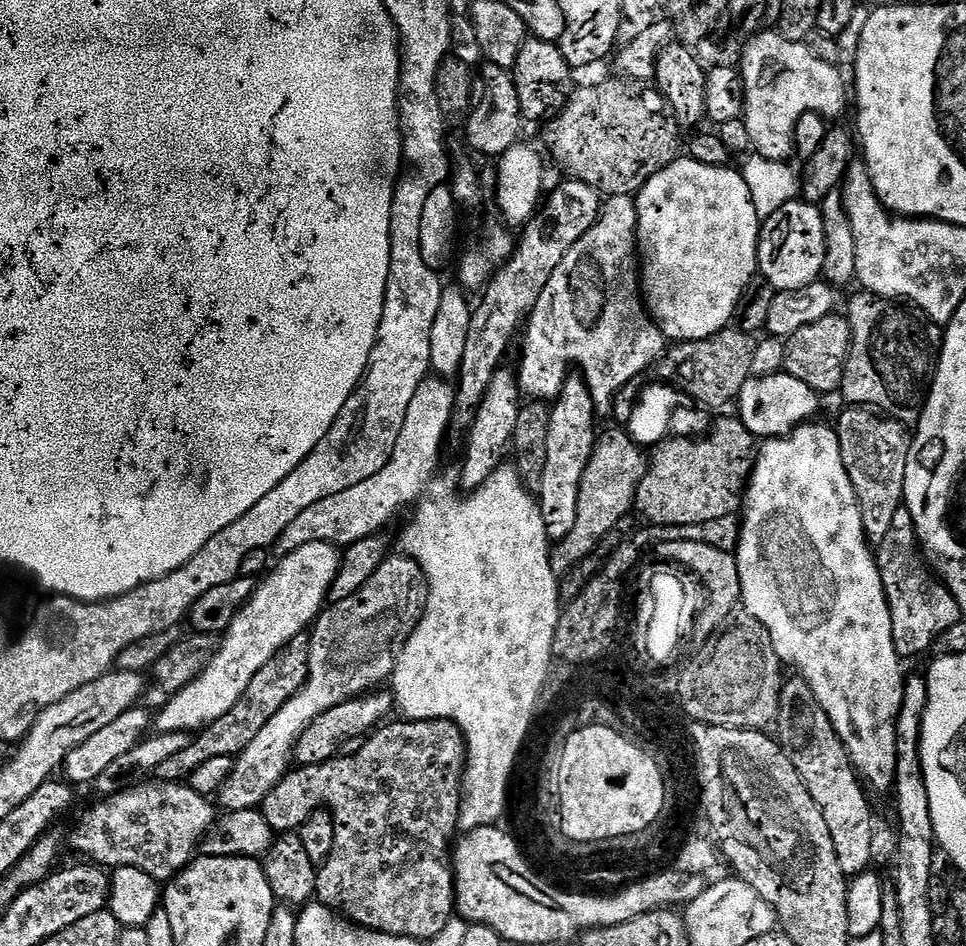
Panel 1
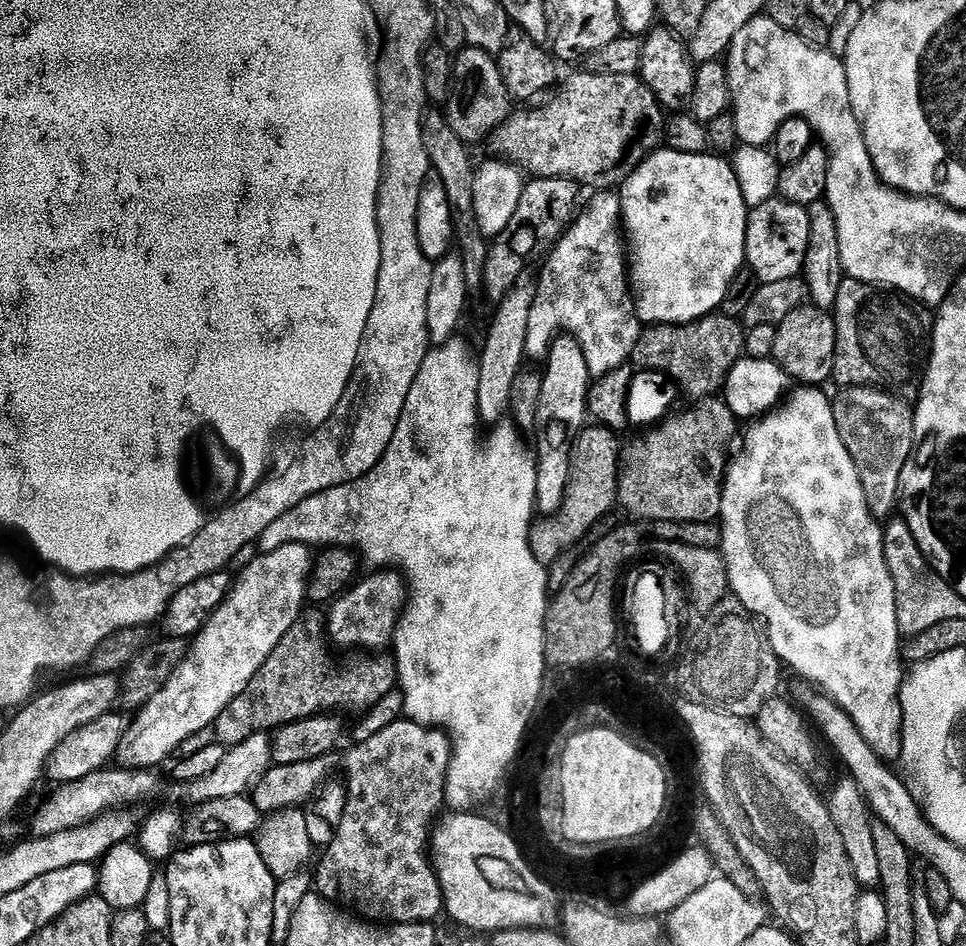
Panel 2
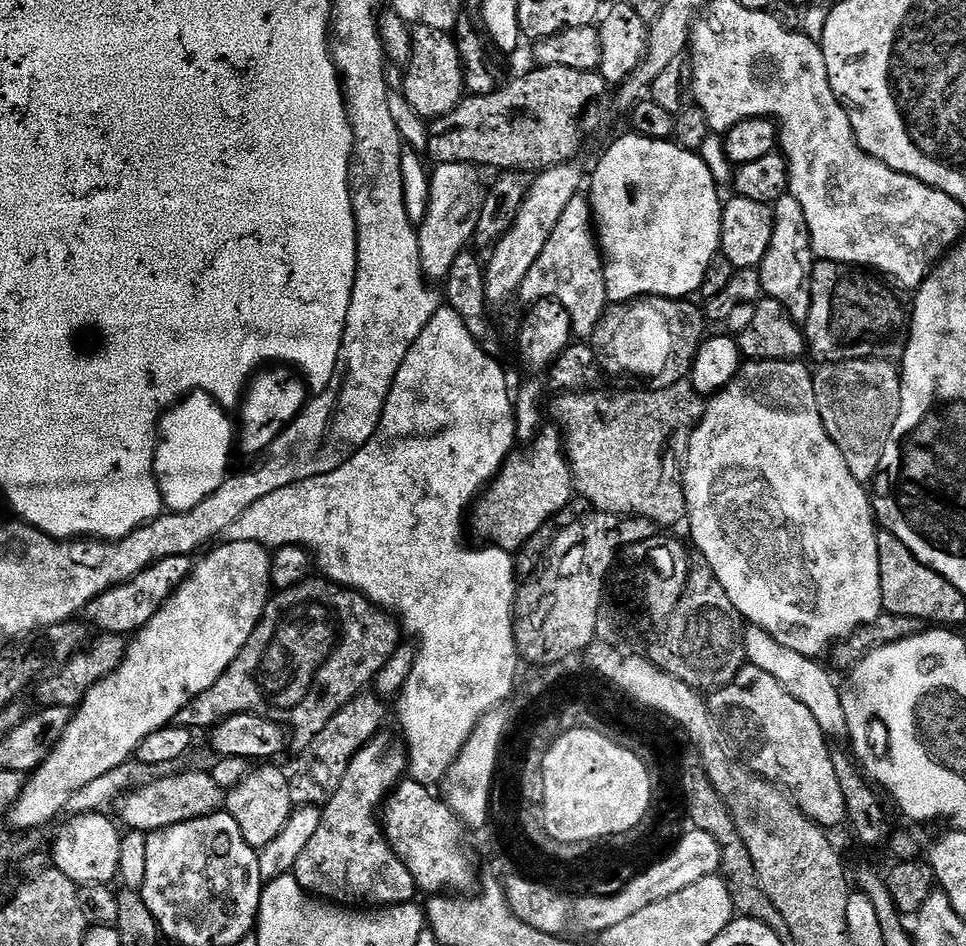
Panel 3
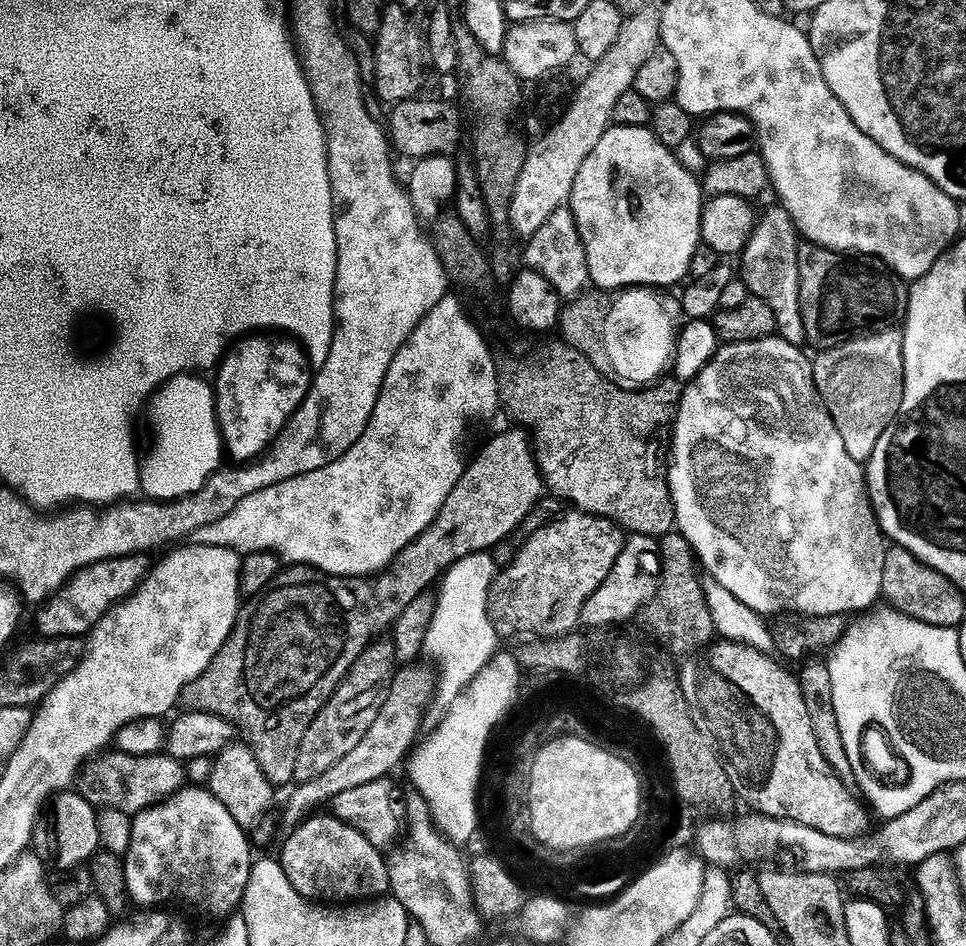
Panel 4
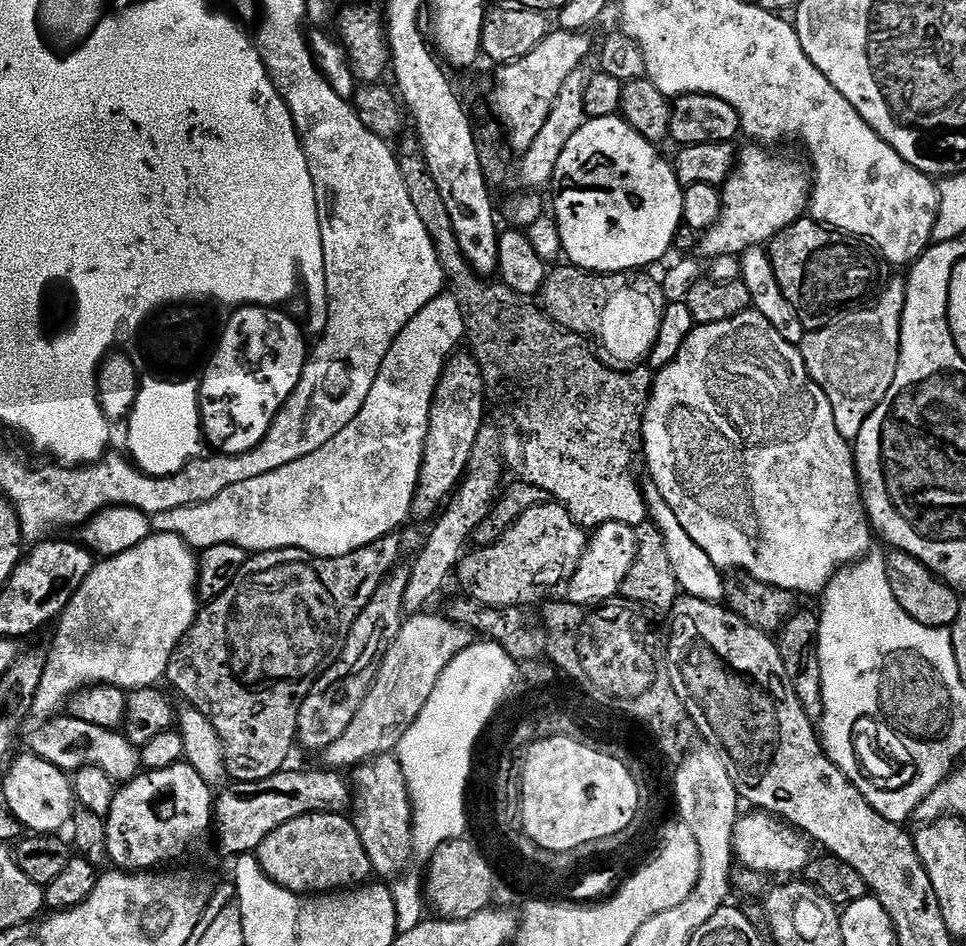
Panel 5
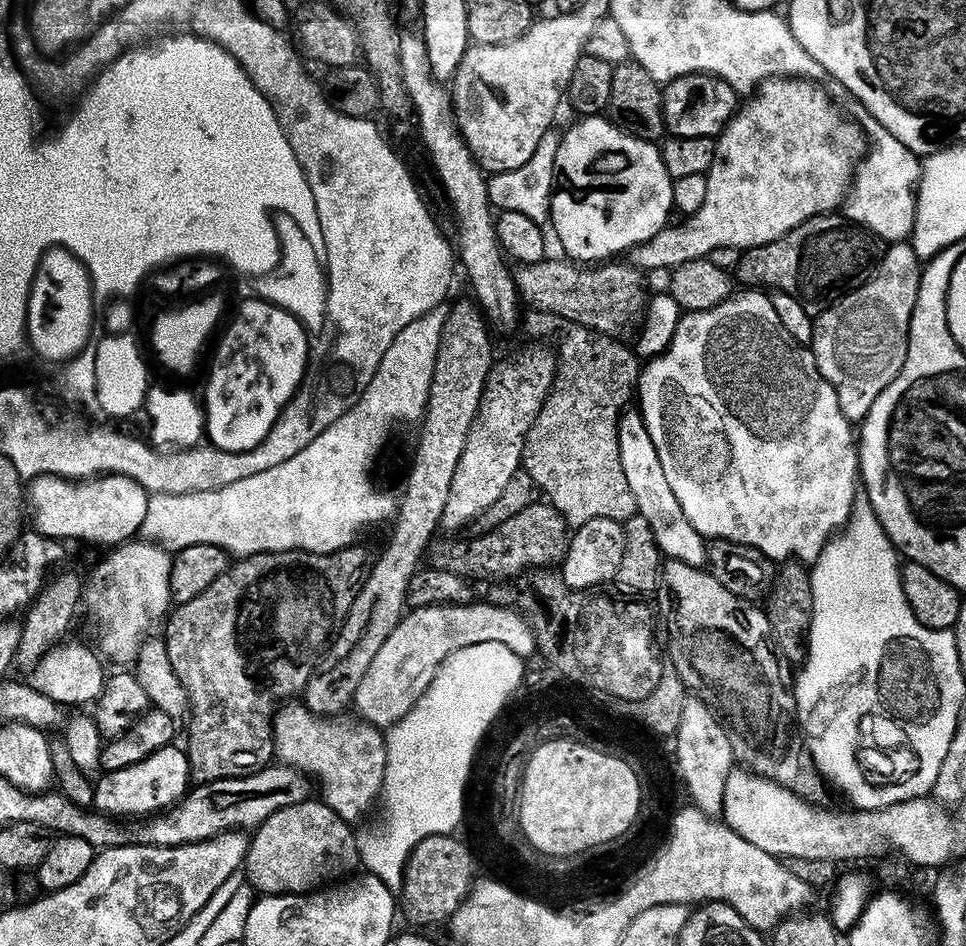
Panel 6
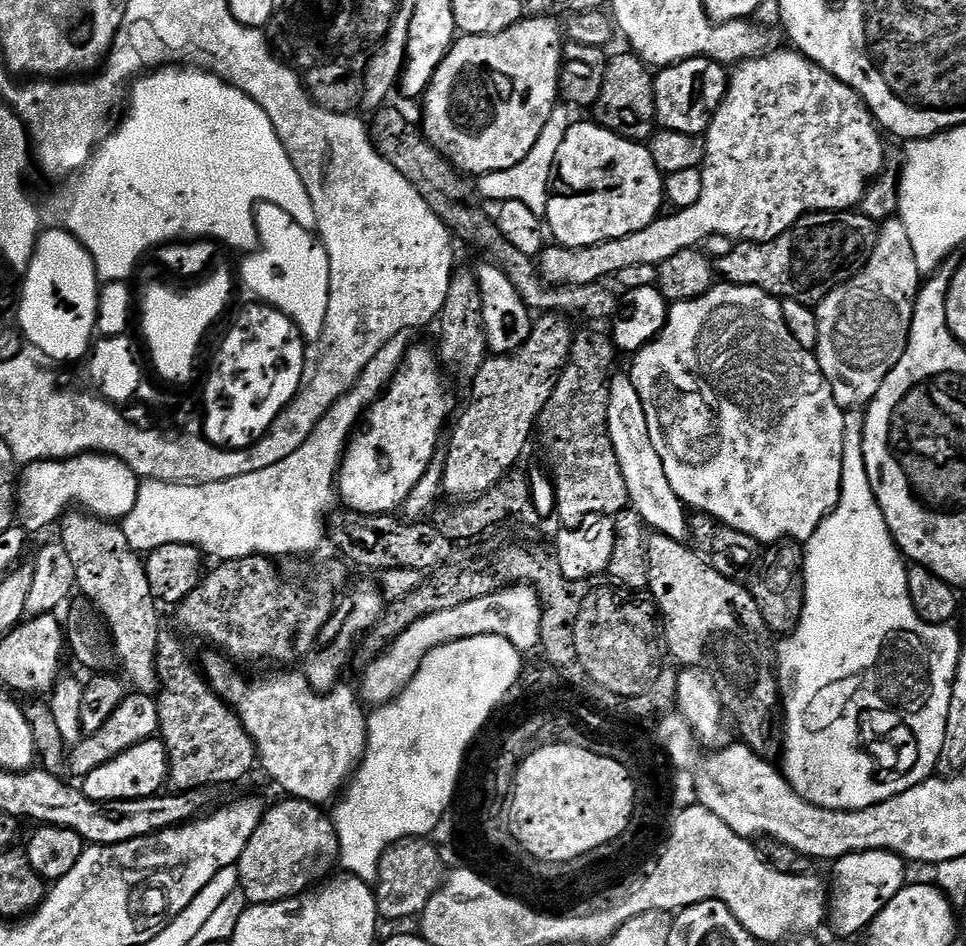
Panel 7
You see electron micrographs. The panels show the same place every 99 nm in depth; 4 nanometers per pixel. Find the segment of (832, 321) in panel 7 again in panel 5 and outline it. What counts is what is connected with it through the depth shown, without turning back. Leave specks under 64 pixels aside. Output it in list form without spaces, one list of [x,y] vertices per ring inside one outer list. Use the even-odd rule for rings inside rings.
[[[903,279],[890,281],[888,289],[877,298],[873,308],[857,307],[845,311],[840,314],[845,316],[838,317],[833,324],[817,332],[809,331],[799,344],[810,378],[822,386],[826,398],[830,398],[838,434],[850,442],[858,438],[866,418],[870,418],[882,398],[886,398],[890,386],[894,386],[894,374],[898,374],[900,361],[900,327],[906,302],[905,287]]]

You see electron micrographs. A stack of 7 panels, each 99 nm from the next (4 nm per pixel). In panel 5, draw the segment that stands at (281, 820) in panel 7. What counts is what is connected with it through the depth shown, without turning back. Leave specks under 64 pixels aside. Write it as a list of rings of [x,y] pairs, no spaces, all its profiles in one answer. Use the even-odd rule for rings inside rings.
[[[315,812],[294,818],[270,834],[254,852],[257,862],[275,884],[297,894],[327,894],[363,885],[373,875],[372,863],[355,823],[338,812]]]

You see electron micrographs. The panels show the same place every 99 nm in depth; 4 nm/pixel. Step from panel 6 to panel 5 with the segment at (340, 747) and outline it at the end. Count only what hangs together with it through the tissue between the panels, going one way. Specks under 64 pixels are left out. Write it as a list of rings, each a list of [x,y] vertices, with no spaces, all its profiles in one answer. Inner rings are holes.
[[[389,754],[359,765],[351,773],[350,787],[354,793],[354,809],[356,808],[354,823],[362,844],[366,846],[373,873],[377,877],[398,875],[407,866],[412,852],[414,853],[412,799],[399,759]]]

